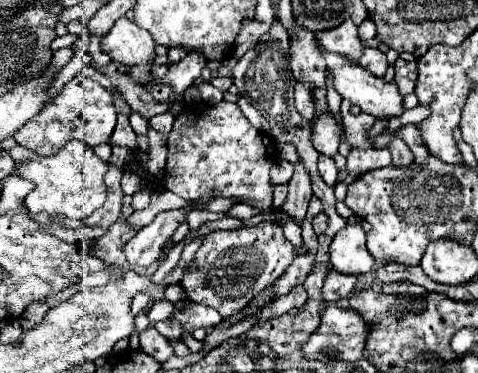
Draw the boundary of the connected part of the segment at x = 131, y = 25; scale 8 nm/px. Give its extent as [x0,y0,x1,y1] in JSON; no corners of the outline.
[101,16,155,66]

